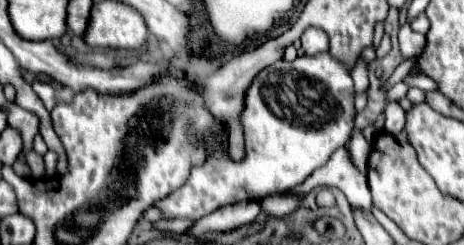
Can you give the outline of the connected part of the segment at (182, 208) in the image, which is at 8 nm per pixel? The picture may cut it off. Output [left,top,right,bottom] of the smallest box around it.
[156,53,354,219]

